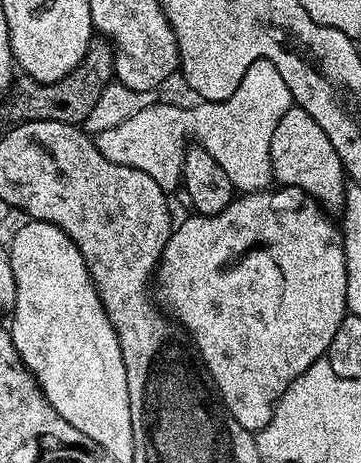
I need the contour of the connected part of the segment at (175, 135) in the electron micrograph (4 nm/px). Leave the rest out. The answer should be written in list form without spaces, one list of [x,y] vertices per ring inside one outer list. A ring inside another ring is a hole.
[[[261,59],[250,65],[245,71],[245,79],[229,95],[229,99],[224,101],[199,101],[192,109],[178,109],[175,105],[162,105],[156,103],[149,107],[144,107],[130,119],[125,119],[125,123],[117,123],[117,127],[109,127],[109,131],[101,131],[94,134],[93,140],[101,155],[109,159],[109,163],[121,163],[125,167],[133,167],[137,171],[145,171],[157,187],[164,191],[179,189],[183,179],[183,155],[188,148],[190,137],[196,137],[198,144],[229,175],[232,190],[244,193],[258,193],[266,190],[272,184],[273,174],[271,172],[271,140],[273,130],[277,128],[277,123],[281,123],[281,115],[289,111],[292,107],[291,92],[285,79],[272,61]]]

